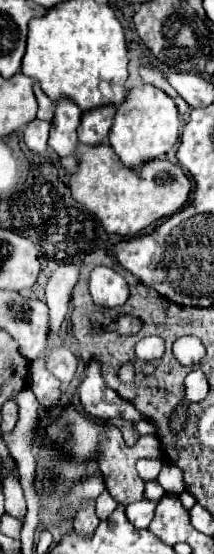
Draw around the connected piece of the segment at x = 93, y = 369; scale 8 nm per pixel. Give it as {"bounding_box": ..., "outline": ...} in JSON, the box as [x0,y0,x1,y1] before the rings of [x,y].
{"bounding_box":[79,360,145,422],"outline":[[[91,360],[87,364],[85,378],[83,378],[81,386],[79,386],[79,396],[81,396],[81,406],[83,406],[85,414],[89,414],[93,418],[111,420],[111,418],[121,416],[121,418],[125,418],[129,422],[145,420],[131,406],[131,402],[127,402],[121,396],[117,396],[115,390],[107,388],[107,384],[103,382],[101,364],[97,360]]]}

